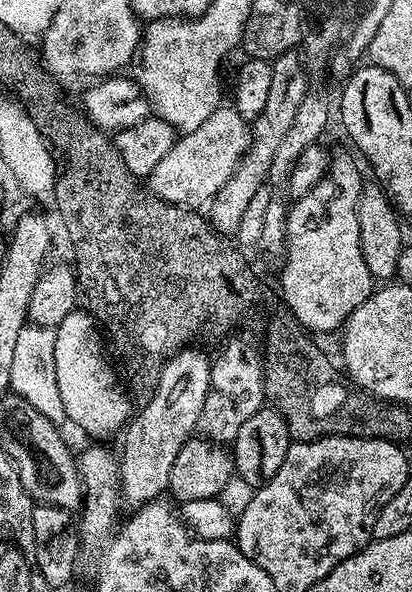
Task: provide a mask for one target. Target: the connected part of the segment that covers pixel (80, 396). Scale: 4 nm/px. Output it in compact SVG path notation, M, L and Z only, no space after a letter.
M84 310L67 314L67 318L63 318L55 329L55 382L59 382L59 398L63 398L65 420L82 428L89 436L120 433L131 419L130 397L123 388L121 393L117 376L105 357L104 347L102 329Z

